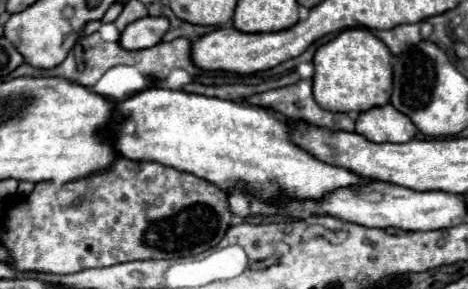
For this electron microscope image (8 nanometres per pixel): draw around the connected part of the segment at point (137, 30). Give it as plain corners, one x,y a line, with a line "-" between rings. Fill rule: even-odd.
142,17
142,19
130,23
122,31
118,43
128,51
148,49
148,47
158,45
166,31
168,31
168,19
166,17

